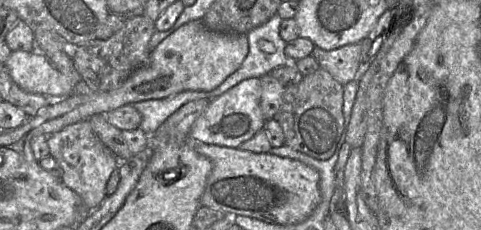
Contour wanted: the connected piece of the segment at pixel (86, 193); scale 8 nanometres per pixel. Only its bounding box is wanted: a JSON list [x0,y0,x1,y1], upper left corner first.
[47,119,121,213]

